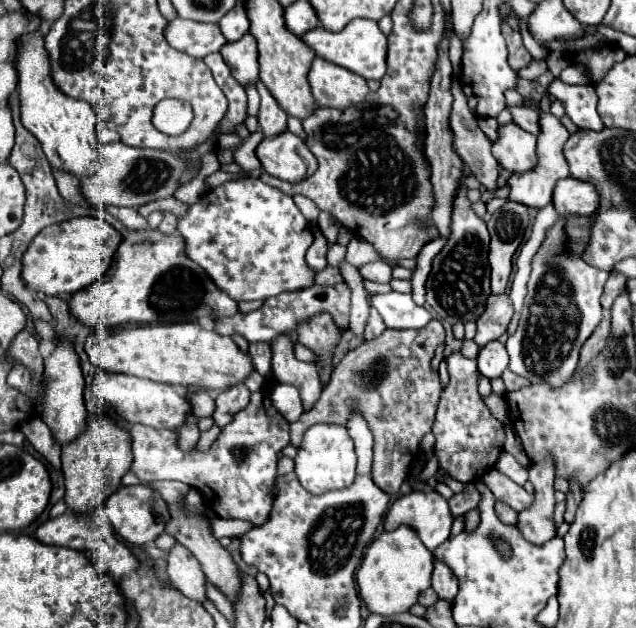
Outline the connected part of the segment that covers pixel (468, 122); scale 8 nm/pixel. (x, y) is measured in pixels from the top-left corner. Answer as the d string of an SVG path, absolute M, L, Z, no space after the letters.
M457 79L451 83L453 93L453 107L449 127L453 131L455 153L461 161L475 173L485 189L497 187L497 159L491 155L491 141L477 125L477 117L467 107L467 97L461 91Z

